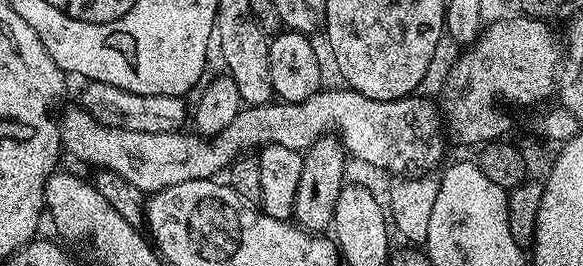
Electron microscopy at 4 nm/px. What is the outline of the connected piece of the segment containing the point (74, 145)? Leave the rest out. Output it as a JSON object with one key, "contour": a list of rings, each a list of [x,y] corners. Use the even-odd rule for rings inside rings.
{"contour":[[[322,89],[302,103],[270,101],[246,106],[222,131],[218,131],[212,137],[202,137],[197,133],[187,135],[188,133],[184,130],[153,133],[132,132],[130,129],[112,130],[102,126],[80,105],[74,106],[74,111],[67,112],[65,116],[60,116],[59,130],[66,152],[70,151],[75,158],[91,163],[95,169],[119,173],[119,177],[131,181],[131,185],[135,185],[146,193],[162,191],[171,185],[183,185],[183,181],[220,176],[220,171],[222,174],[235,160],[242,158],[246,153],[270,147],[272,143],[304,153],[318,137],[333,132],[339,136],[342,146],[352,158],[354,155],[355,158],[362,159],[363,162],[370,163],[373,167],[382,167],[385,171],[409,170],[407,172],[413,173],[416,172],[413,171],[416,167],[433,167],[440,161],[441,154],[445,151],[446,136],[443,134],[443,119],[436,102],[425,97],[406,97],[384,103],[378,99],[363,97],[358,91],[352,89],[344,90]]]}

